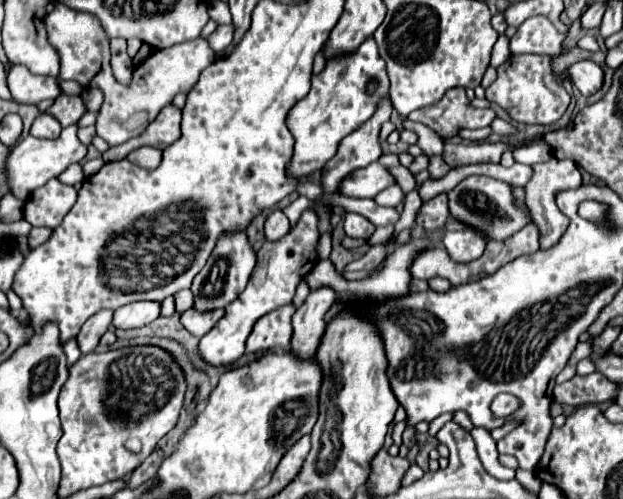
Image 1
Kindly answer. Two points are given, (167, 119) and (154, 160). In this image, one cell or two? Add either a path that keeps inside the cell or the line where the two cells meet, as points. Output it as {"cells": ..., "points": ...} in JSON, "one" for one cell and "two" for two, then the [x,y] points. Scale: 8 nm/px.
{"cells":"two","points":[[126,159],[126,156],[128,156],[130,152],[133,152],[134,150],[137,150],[141,147],[154,147],[163,151]]}

